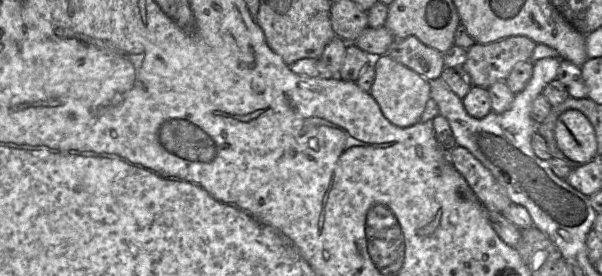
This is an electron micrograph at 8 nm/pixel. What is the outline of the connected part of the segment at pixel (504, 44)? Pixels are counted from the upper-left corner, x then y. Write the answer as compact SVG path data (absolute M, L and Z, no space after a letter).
M511 36L488 44L473 44L467 50L467 58L461 66L474 86L488 88L498 81L504 81L517 63L528 61L536 43L525 36Z

